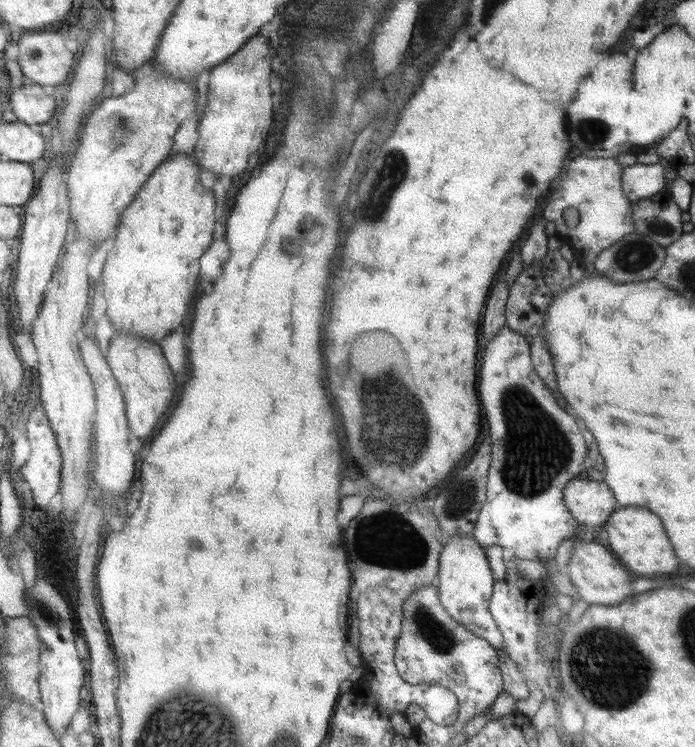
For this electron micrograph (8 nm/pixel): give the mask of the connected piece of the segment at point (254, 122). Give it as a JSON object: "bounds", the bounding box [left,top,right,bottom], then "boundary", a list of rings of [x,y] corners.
{"bounds":[193,32,275,180],"boundary":[[[259,32],[245,44],[241,52],[237,52],[237,56],[231,56],[225,64],[219,64],[211,70],[211,98],[205,110],[205,118],[199,126],[201,140],[193,156],[213,176],[217,174],[223,180],[229,180],[243,174],[249,168],[249,156],[255,154],[269,136],[269,128],[275,118],[271,98],[273,54],[273,42]]]}

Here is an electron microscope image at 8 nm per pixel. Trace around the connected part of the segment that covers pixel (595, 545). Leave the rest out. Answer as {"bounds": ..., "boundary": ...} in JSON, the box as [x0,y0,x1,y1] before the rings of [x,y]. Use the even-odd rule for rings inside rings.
{"bounds":[565,538,633,606],"boundary":[[[579,538],[579,540],[575,542],[575,548],[573,548],[575,556],[571,554],[569,566],[565,568],[569,572],[569,576],[573,578],[575,586],[579,588],[579,596],[583,596],[583,600],[589,604],[605,604],[605,606],[615,606],[615,604],[623,602],[623,598],[633,596],[631,576],[619,564],[619,560],[609,552],[609,548],[599,542],[583,542],[583,538]]]}

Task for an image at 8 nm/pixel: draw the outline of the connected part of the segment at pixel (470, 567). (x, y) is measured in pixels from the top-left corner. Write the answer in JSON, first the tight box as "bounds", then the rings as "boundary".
{"bounds":[437,534,507,650],"boundary":[[[473,534],[447,538],[447,544],[443,546],[439,558],[439,578],[437,578],[437,590],[445,608],[471,632],[487,638],[495,648],[505,650],[507,648],[505,632],[501,630],[501,626],[497,624],[491,612],[495,588],[497,588],[497,578],[493,572],[493,564],[489,562],[487,548],[483,548]]]}

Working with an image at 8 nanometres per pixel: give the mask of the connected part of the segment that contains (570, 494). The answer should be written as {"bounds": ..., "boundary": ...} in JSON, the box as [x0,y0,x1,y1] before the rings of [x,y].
{"bounds":[565,478,619,530],"boundary":[[[575,478],[571,480],[571,484],[567,484],[565,500],[579,524],[583,524],[585,528],[595,526],[597,530],[605,528],[619,504],[607,480],[597,482],[581,478]]]}

